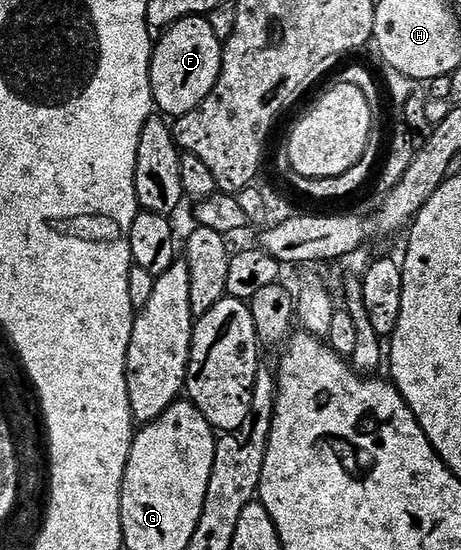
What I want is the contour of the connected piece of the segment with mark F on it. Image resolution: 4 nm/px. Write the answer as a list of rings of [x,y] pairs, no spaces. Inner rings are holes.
[[[207,16],[183,17],[181,21],[175,21],[170,28],[159,34],[152,51],[152,99],[155,108],[161,114],[169,113],[169,118],[172,119],[194,111],[206,99],[206,95],[214,91],[223,62],[224,45],[218,39],[218,35],[214,35]]]

